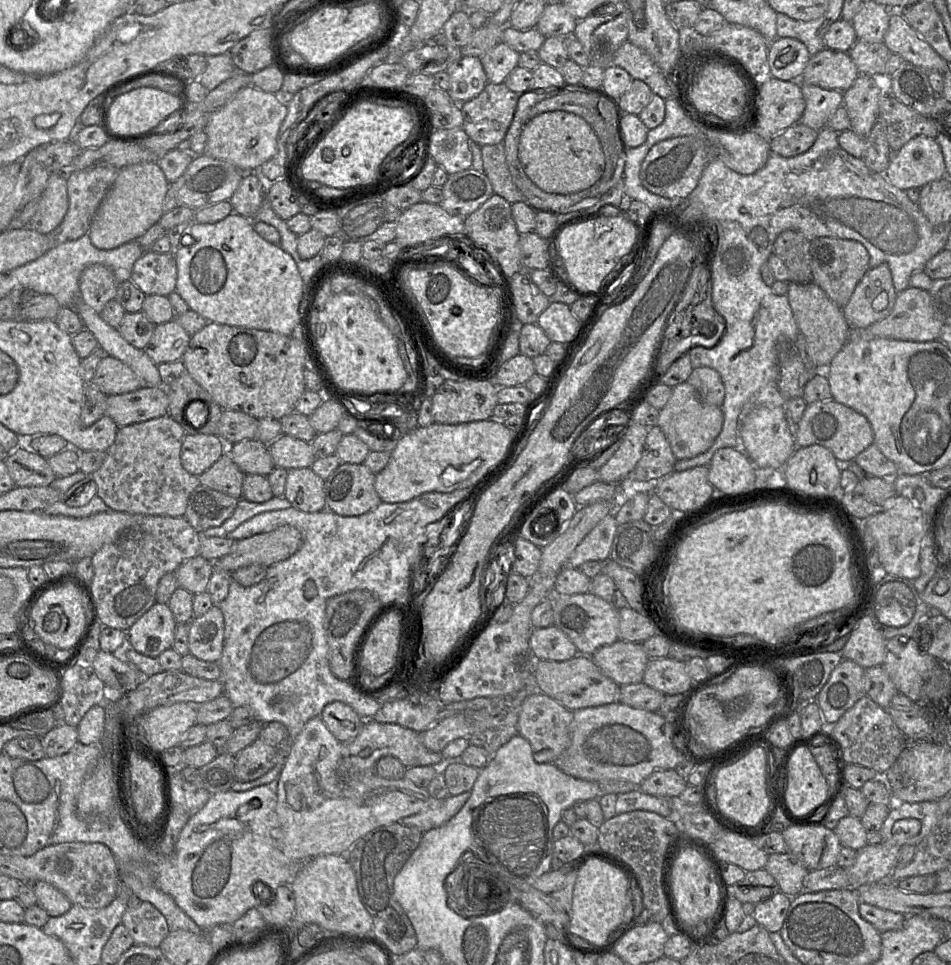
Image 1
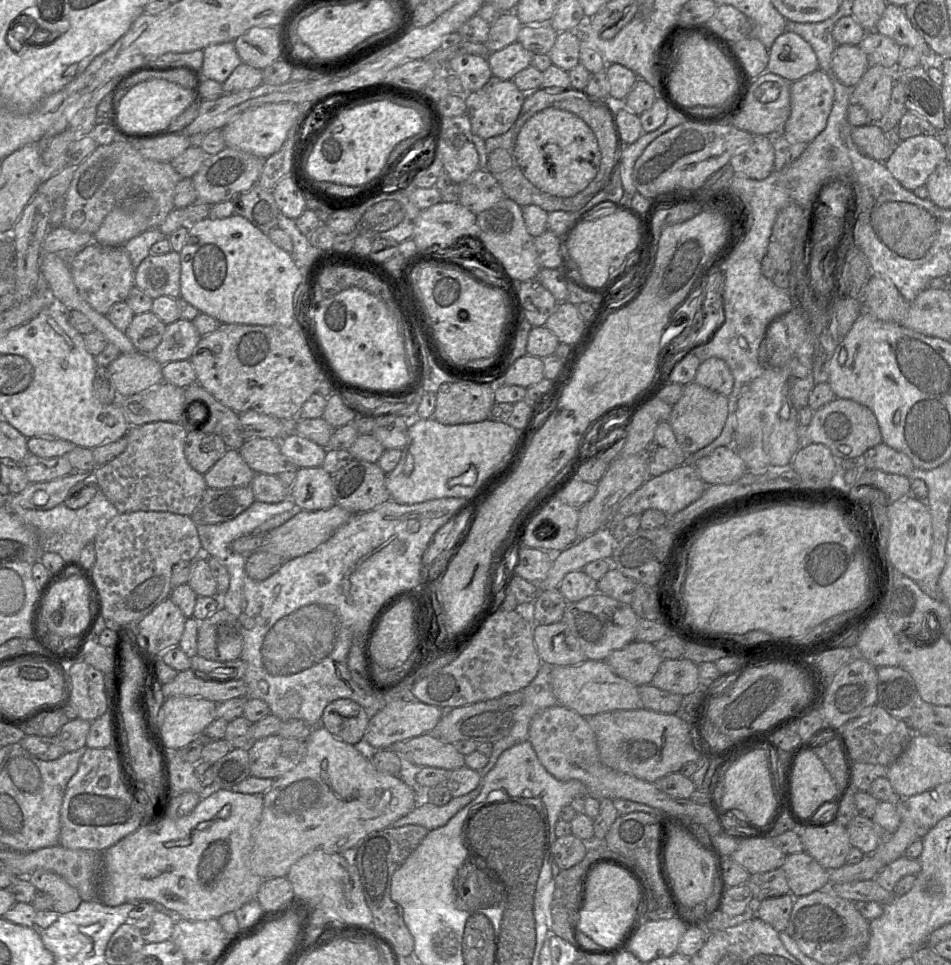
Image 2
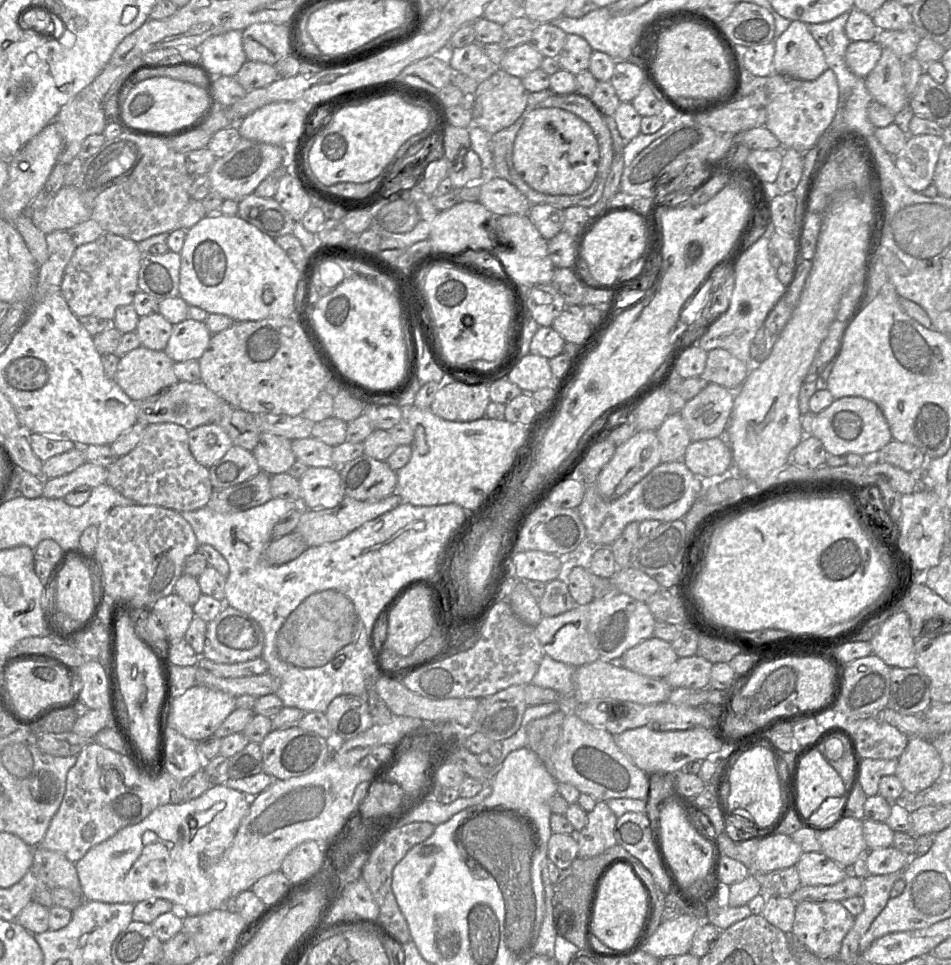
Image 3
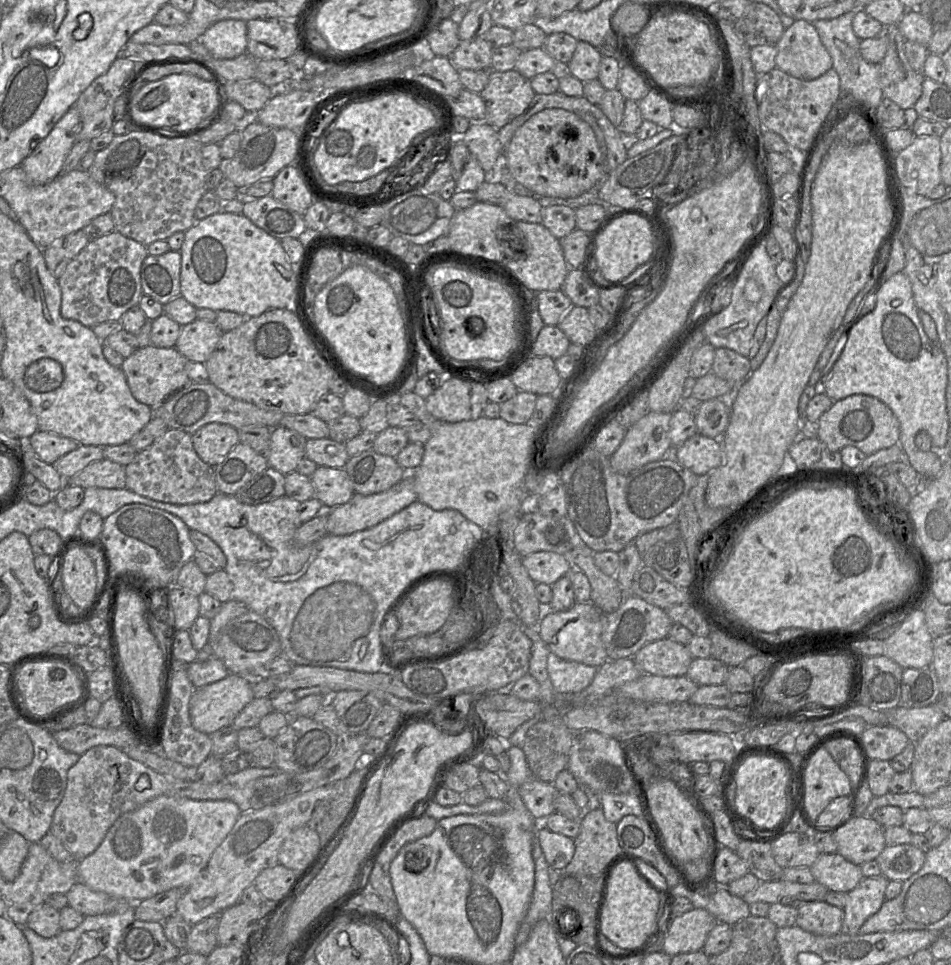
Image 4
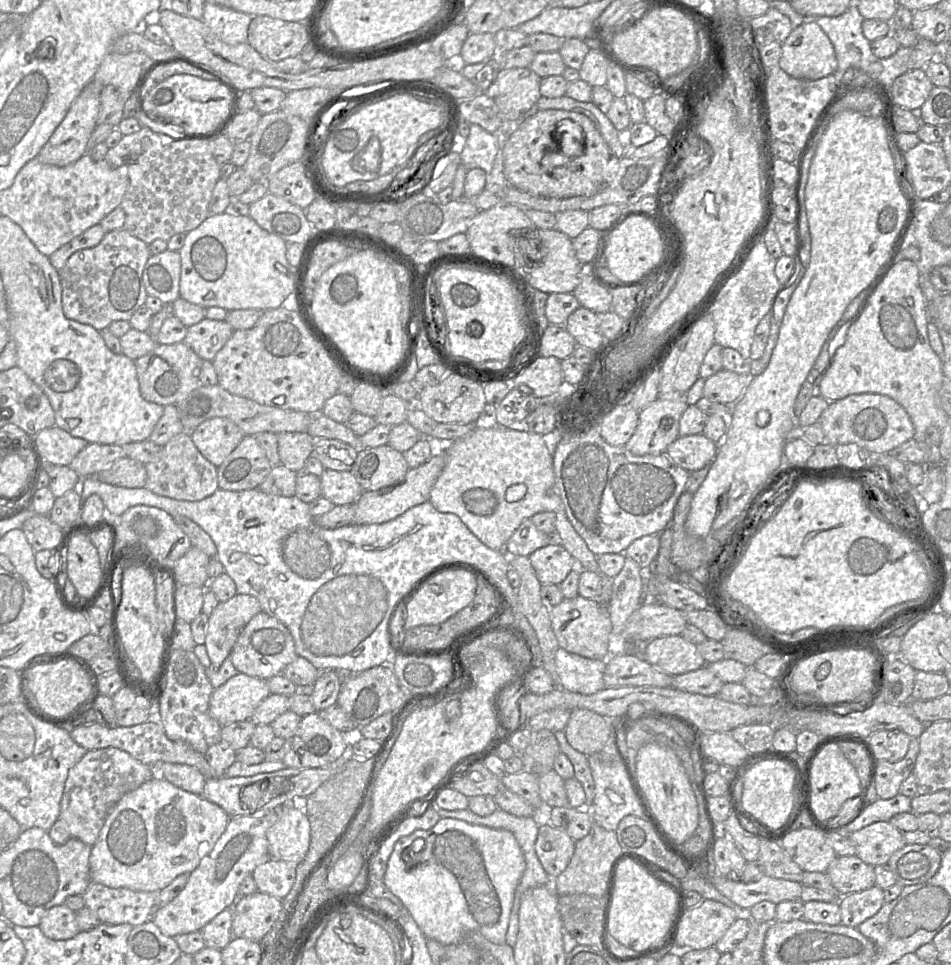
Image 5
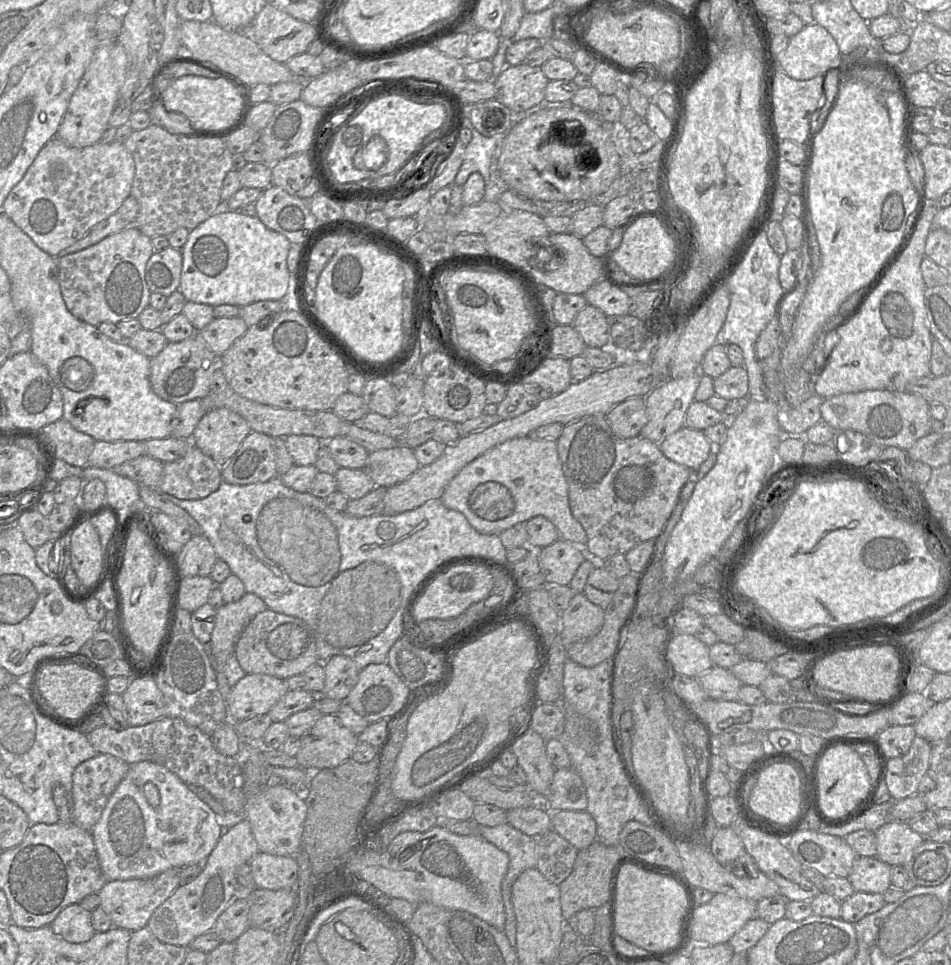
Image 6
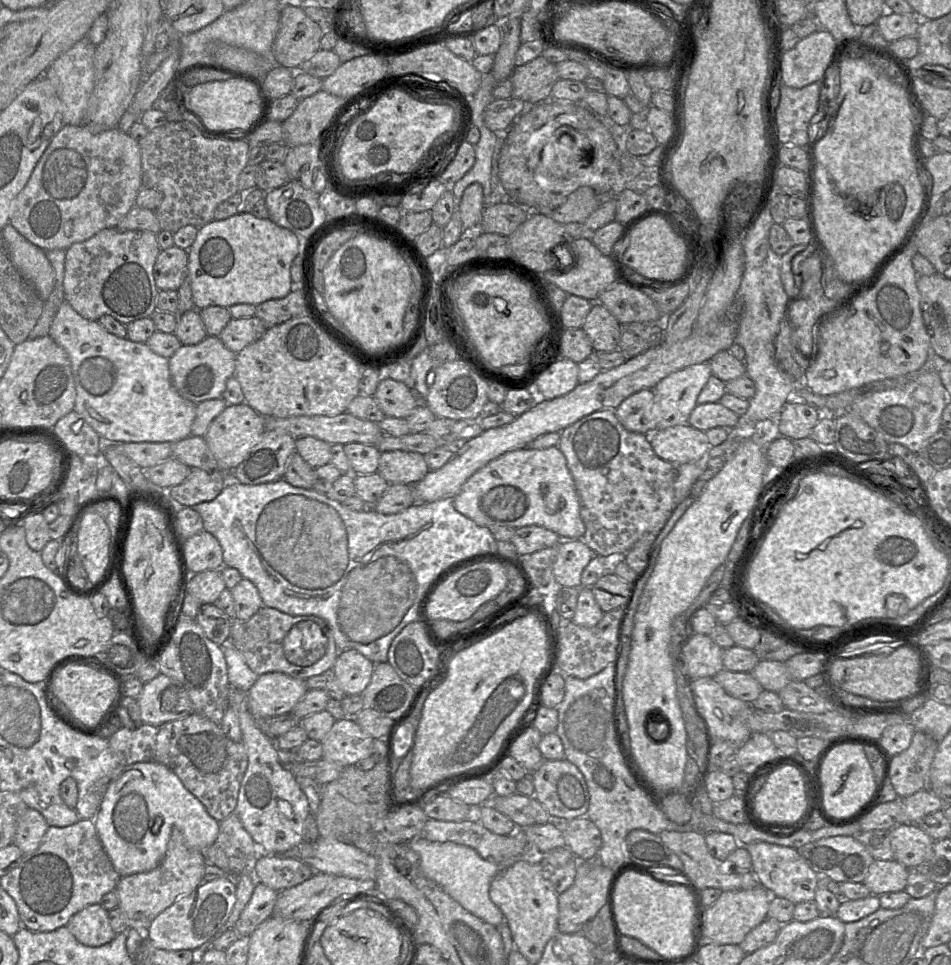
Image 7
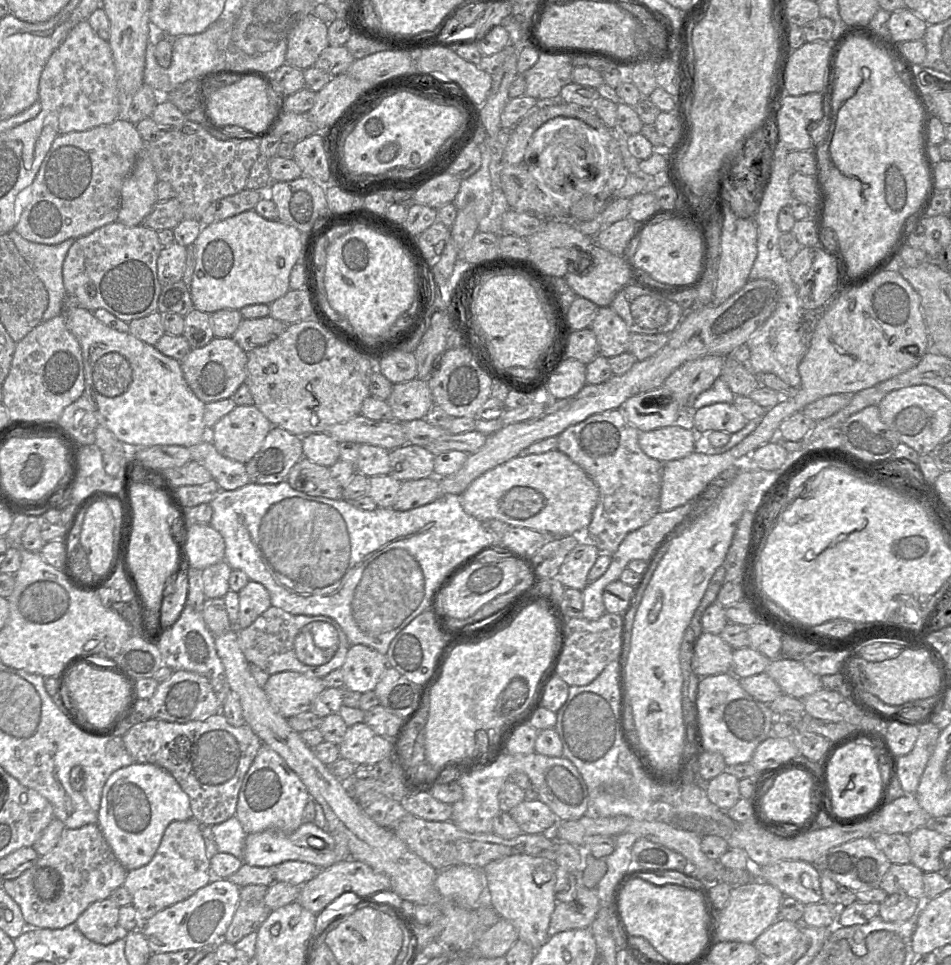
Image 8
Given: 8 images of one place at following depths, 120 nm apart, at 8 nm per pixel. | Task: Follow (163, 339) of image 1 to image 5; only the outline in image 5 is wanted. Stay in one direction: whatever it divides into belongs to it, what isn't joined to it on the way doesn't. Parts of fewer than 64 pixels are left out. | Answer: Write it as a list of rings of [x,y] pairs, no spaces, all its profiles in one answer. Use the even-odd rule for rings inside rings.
[[[204,318],[189,326],[185,342],[203,360],[213,360],[230,339],[234,328],[225,320]]]

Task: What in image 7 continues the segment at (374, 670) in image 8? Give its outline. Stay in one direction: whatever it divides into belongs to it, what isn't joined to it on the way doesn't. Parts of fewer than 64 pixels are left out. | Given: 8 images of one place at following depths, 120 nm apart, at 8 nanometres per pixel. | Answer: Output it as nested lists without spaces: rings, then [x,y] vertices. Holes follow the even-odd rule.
[[[355,649],[339,652],[332,672],[346,695],[361,694],[368,686],[375,664]]]

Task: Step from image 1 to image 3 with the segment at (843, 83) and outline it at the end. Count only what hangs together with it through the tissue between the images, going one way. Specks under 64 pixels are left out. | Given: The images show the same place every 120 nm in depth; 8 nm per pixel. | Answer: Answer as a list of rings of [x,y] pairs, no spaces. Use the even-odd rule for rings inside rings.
[[[851,41],[845,54],[845,62],[855,75],[866,78],[882,55],[883,48],[875,41]]]

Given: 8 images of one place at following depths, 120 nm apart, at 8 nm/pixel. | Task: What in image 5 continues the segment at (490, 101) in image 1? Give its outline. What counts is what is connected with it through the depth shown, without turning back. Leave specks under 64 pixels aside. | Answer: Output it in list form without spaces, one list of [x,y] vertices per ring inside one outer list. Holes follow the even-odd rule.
[[[502,68],[485,92],[502,113],[502,120],[516,120],[542,97],[539,77],[528,68]]]

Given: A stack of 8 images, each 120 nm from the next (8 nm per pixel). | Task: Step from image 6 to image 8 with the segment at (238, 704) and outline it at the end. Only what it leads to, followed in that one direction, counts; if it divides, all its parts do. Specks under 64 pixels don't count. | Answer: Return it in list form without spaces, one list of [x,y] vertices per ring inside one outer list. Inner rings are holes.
[[[283,671],[269,676],[263,686],[269,701],[285,718],[309,711],[315,698],[325,689],[322,678],[310,677],[295,671]]]

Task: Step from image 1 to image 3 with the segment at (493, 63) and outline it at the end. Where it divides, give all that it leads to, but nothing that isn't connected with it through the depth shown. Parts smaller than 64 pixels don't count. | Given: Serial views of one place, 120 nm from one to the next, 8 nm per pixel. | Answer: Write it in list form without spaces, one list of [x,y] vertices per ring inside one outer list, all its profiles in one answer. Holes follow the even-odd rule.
[[[529,43],[518,45],[506,53],[500,63],[500,69],[520,79],[540,68],[544,56]]]

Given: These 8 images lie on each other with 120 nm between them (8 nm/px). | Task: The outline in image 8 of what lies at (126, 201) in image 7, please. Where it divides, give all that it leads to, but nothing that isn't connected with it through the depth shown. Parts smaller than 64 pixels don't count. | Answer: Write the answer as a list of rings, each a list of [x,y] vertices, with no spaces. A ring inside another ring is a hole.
[[[125,119],[86,131],[59,134],[31,185],[29,202],[14,231],[28,241],[56,245],[116,222],[122,184],[145,144],[136,125]]]

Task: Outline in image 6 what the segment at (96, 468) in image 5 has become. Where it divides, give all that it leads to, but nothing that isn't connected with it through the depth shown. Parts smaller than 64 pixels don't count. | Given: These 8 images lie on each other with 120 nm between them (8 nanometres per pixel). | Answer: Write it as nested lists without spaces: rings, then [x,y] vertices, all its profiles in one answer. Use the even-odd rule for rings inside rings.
[[[95,440],[86,466],[112,469],[145,453],[145,441],[102,441]]]

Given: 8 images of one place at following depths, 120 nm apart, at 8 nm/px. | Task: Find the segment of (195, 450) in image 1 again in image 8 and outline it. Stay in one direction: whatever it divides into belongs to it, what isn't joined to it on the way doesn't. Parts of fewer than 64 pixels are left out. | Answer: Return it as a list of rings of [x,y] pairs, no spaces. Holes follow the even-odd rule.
[[[237,405],[209,431],[209,439],[223,456],[247,463],[260,450],[272,423],[255,405]]]

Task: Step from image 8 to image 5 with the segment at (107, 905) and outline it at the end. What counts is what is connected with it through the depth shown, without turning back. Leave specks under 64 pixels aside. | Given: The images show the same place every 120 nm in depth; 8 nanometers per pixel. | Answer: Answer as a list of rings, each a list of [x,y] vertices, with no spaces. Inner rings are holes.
[[[64,904],[49,909],[38,926],[52,940],[71,939],[80,932],[76,912]]]

